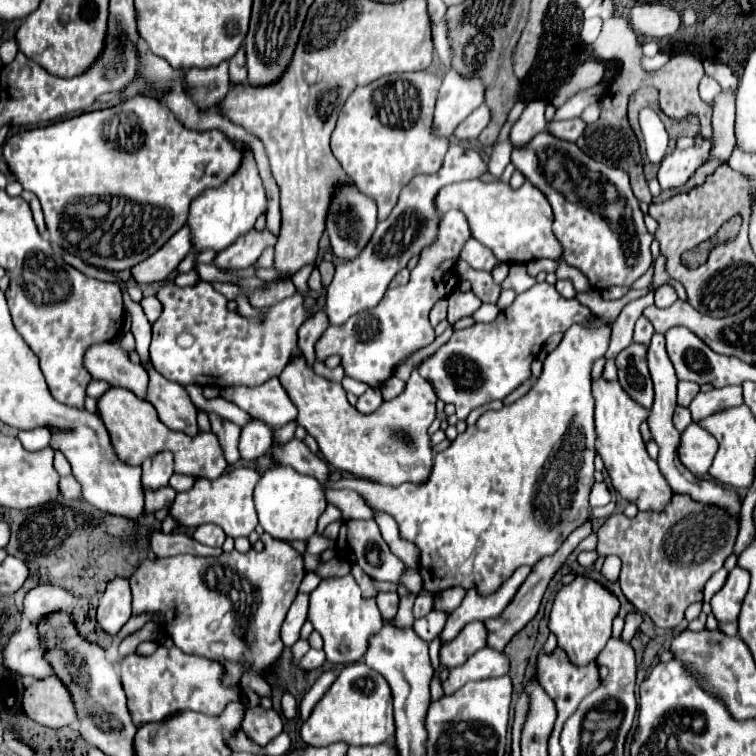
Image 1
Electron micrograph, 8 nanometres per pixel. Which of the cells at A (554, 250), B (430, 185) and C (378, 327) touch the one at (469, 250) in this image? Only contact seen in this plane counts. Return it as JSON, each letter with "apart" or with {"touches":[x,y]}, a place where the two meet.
{"A":{"touches":[486,247]},"B":"apart","C":{"touches":[461,247]}}

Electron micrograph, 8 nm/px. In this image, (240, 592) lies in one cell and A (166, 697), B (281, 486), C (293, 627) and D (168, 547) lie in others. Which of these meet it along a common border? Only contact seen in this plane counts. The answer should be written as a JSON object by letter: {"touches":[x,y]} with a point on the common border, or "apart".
{"A":{"touches":[211,659]},"B":{"touches":[276,539]},"C":{"touches":[284,619]},"D":{"touches":[189,554]}}

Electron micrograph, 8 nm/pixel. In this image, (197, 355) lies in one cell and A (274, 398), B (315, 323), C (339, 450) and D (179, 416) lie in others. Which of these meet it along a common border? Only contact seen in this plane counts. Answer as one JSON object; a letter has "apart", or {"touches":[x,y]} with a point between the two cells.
{"A":{"touches":[250,387]},"B":{"touches":[301,324]},"C":{"touches":[284,367]},"D":{"touches":[165,378]}}

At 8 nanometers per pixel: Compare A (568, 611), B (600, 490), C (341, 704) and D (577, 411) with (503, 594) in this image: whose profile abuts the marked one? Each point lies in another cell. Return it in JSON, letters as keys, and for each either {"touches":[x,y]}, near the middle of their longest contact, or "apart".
{"A":"apart","B":"apart","C":"apart","D":{"touches":[499,584]}}

